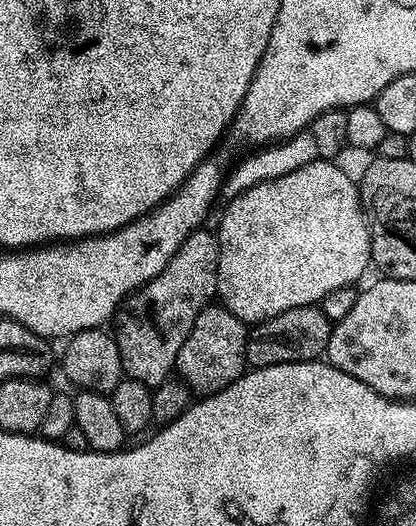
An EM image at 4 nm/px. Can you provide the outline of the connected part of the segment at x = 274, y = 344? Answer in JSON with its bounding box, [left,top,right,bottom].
[245,305,333,369]

